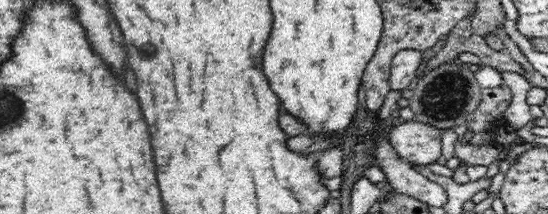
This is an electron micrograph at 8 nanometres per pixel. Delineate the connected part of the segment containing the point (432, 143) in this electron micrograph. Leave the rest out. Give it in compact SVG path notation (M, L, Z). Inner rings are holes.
M412 120L391 125L386 135L403 159L427 166L436 163L441 156L441 131L430 124Z

